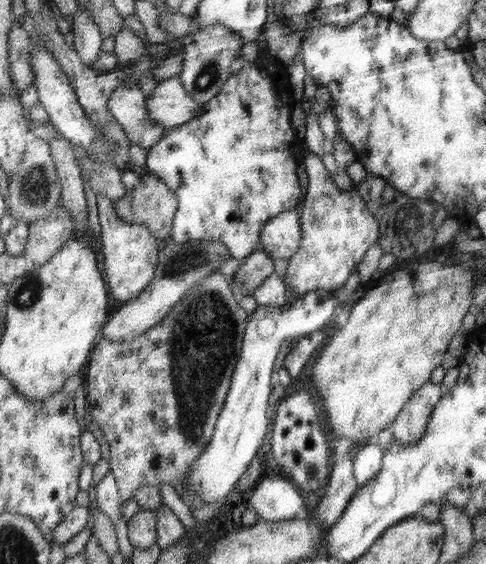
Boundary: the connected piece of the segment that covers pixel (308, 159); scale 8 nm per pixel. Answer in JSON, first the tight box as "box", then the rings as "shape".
{"box":[286,153,381,295],"shape":[[[309,153],[304,157],[304,165],[308,175],[308,186],[305,194],[304,204],[301,207],[302,221],[302,246],[296,254],[289,259],[286,278],[292,287],[292,292],[296,295],[305,295],[312,291],[334,291],[348,282],[352,272],[356,271],[362,258],[366,256],[368,248],[372,244],[379,244],[381,238],[381,224],[377,217],[370,212],[366,201],[361,193],[355,190],[345,190],[340,188],[333,179],[333,174],[324,166],[320,156]]]}

